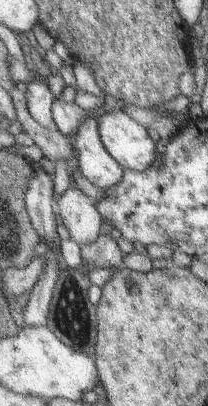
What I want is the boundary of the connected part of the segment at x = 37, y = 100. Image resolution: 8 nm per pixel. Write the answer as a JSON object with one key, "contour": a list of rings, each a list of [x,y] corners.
{"contour":[[[34,81],[28,84],[26,95],[31,116],[46,129],[59,131],[60,128],[57,126],[52,113],[55,96],[47,86],[47,82]]]}

